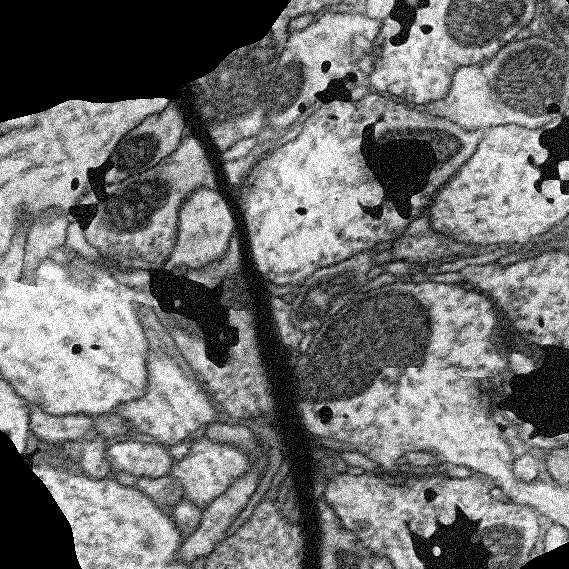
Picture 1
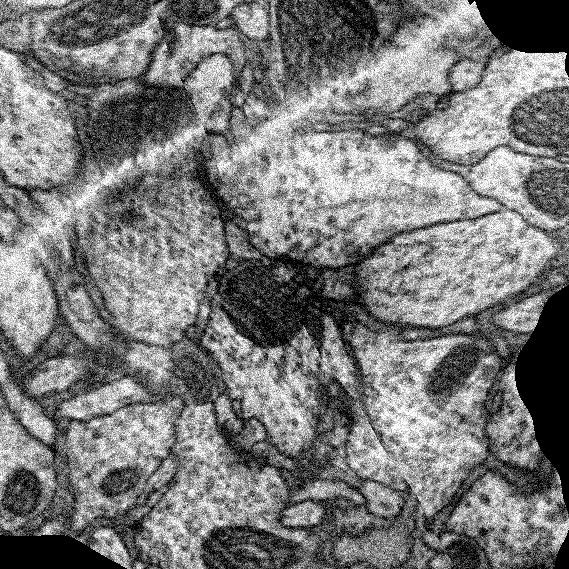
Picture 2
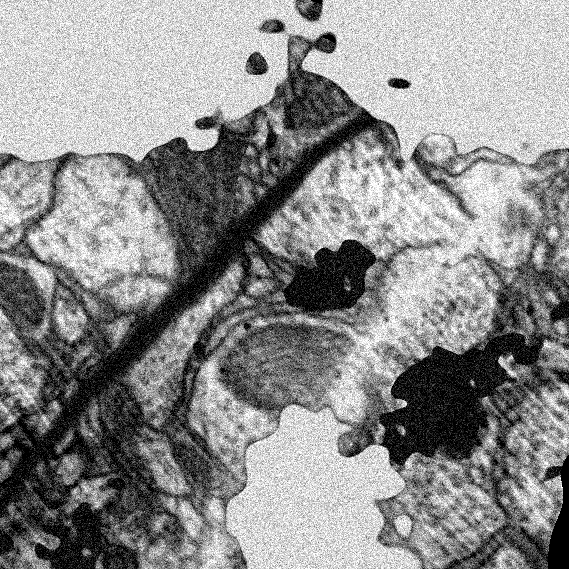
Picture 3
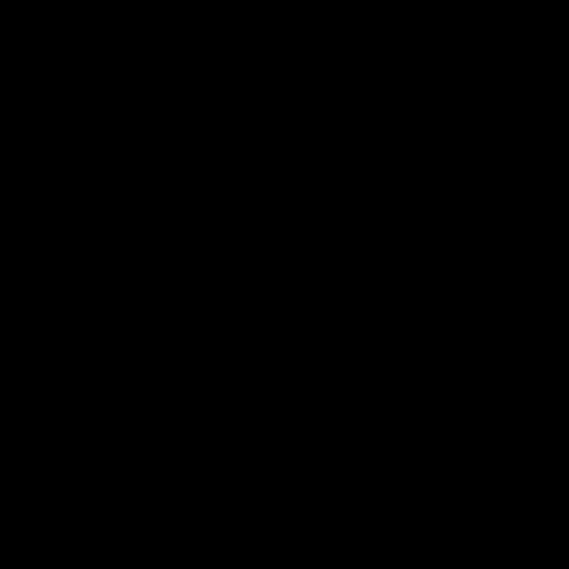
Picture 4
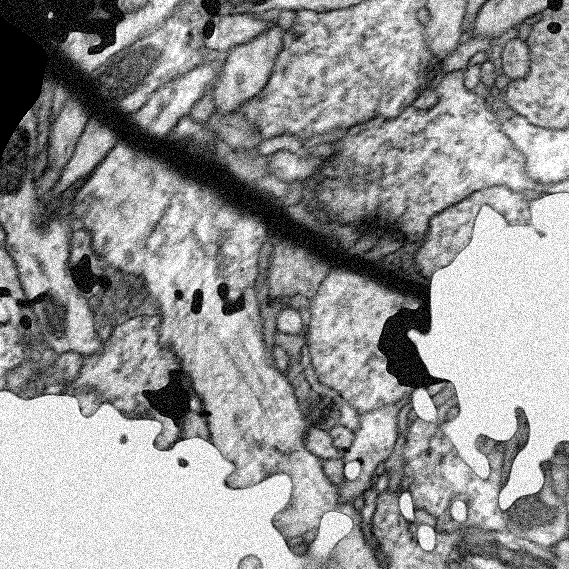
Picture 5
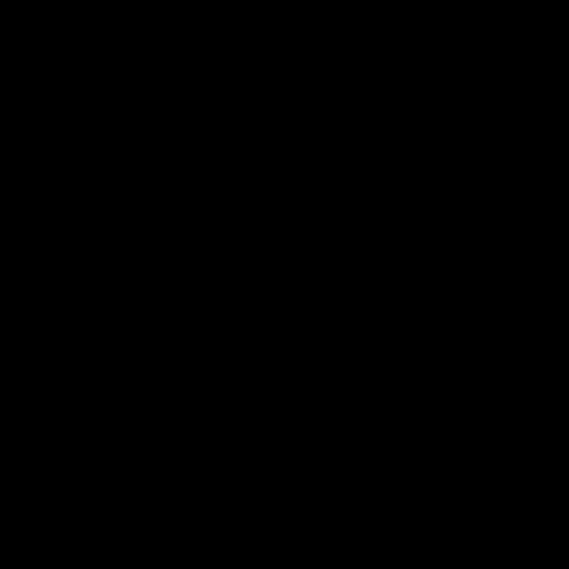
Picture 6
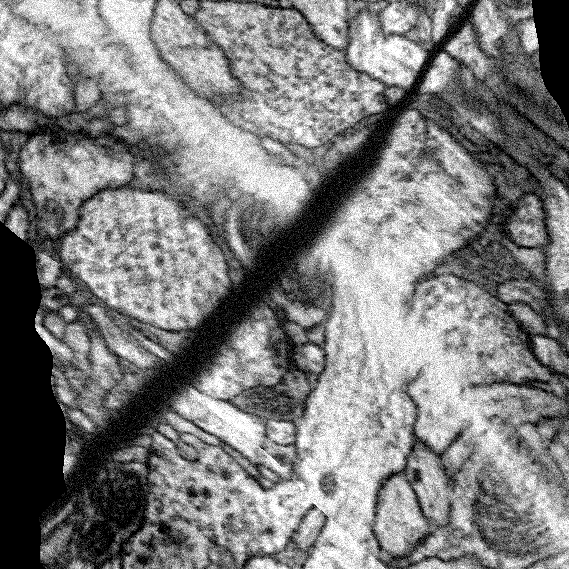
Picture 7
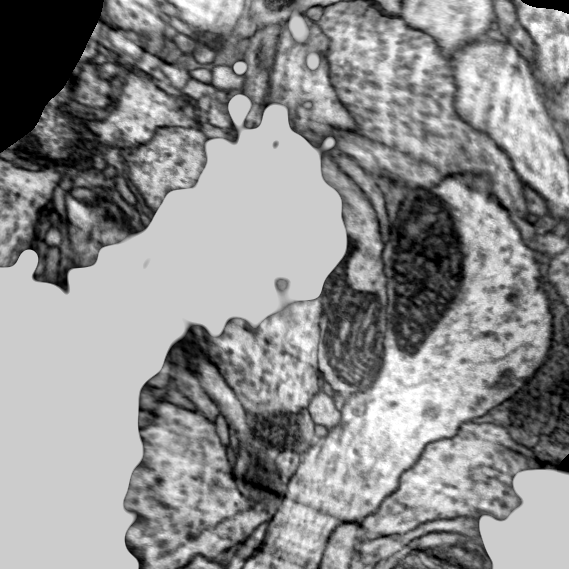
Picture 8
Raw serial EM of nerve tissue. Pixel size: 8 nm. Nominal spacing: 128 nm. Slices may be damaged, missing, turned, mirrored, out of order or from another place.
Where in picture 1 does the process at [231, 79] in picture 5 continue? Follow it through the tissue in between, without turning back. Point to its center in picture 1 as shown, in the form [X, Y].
[206, 220]

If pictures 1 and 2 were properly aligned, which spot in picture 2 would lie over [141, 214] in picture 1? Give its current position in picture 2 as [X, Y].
[119, 35]

